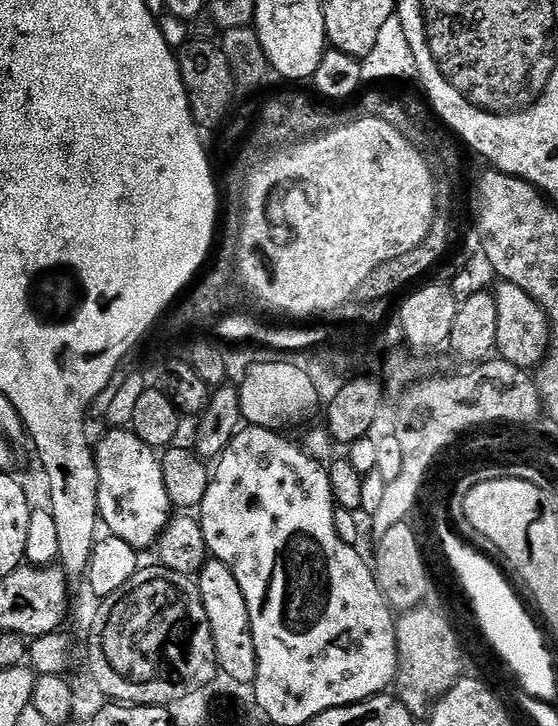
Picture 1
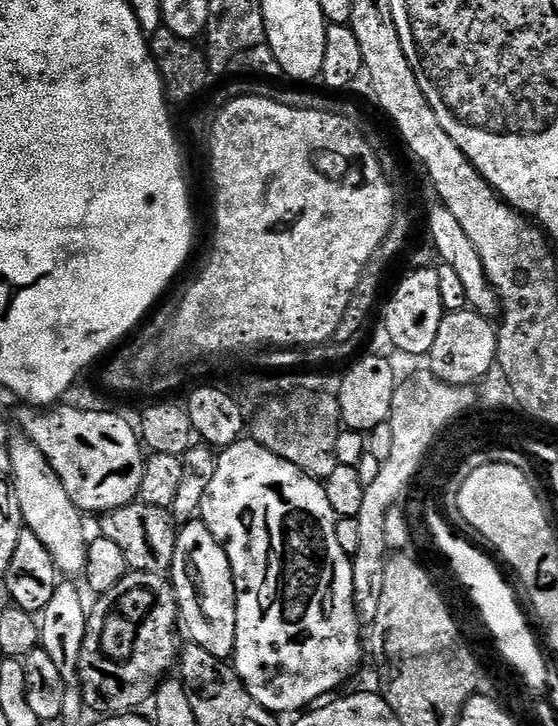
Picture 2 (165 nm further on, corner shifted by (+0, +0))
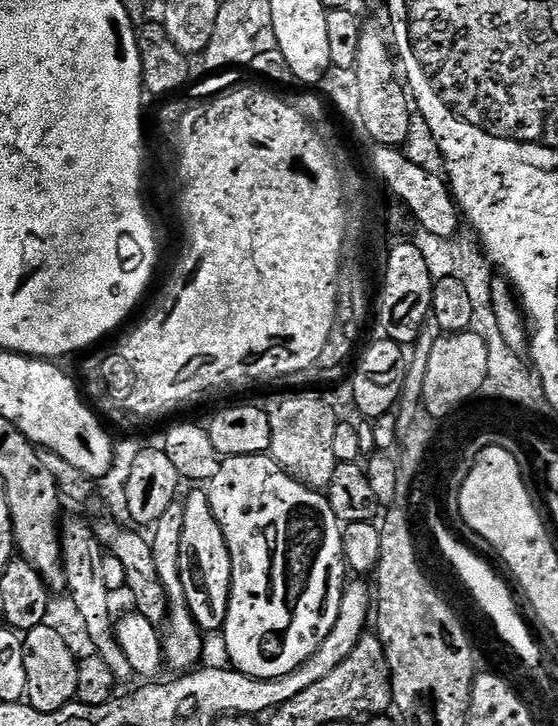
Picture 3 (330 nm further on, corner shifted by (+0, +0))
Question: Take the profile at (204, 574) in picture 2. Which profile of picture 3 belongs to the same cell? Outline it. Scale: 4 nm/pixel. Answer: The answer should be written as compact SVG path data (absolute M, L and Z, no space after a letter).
M207 491L192 492L182 500L182 546L180 547L180 581L194 622L205 634L219 633L226 622L228 599L232 585L232 563L226 538L210 510Z

